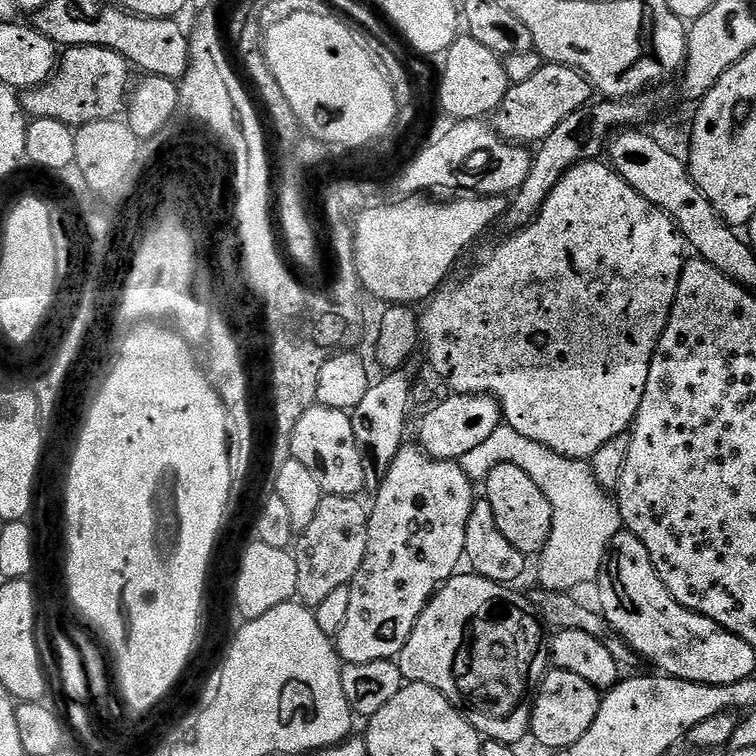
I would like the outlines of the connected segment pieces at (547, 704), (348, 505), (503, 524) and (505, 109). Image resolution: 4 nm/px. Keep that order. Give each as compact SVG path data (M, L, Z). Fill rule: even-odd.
M556 668L549 671L536 689L536 700L532 703L532 727L530 733L543 745L553 750L569 748L590 730L600 709L601 693L586 678Z
M325 496L318 506L318 514L314 514L314 522L310 522L310 526L306 526L304 532L299 533L294 541L294 555L296 558L296 565L298 566L298 586L296 587L296 596L299 603L303 604L305 608L315 609L322 606L322 601L326 599L334 590L339 590L342 586L351 585L354 574L358 574L358 566L362 566L362 562L366 558L366 542L368 541L368 513L369 509L360 505L361 501L354 496Z
M499 464L490 470L490 474L482 482L483 495L490 502L494 510L494 518L498 521L498 530L508 541L514 550L521 552L526 558L535 557L546 546L552 529L552 511L550 502L546 502L546 494L538 490L530 474L518 470L518 466Z
M544 62L541 69L536 74L531 75L526 82L512 84L509 87L506 98L492 113L490 123L502 139L521 146L536 146L541 140L547 138L550 130L554 130L554 126L558 126L558 122L570 118L570 114L579 112L582 108L589 107L590 101L593 99L591 96L594 96L592 84L588 77L582 75L579 70L570 66Z

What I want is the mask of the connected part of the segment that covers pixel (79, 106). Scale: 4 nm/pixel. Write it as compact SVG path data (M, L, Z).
M68 46L63 49L51 78L37 88L27 89L20 96L20 104L32 120L58 119L69 126L115 120L125 111L130 96L131 71L128 60L109 48Z

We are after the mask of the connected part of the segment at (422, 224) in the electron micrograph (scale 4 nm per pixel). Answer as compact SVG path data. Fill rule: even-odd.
M469 194L461 200L448 200L445 204L435 204L434 201L428 200L432 198L400 198L397 199L397 204L385 202L378 206L376 210L370 210L368 213L359 217L358 227L356 229L356 266L357 273L360 275L360 280L363 284L364 291L369 297L377 296L380 300L385 300L383 303L388 306L416 306L416 303L427 301L429 298L441 291L444 279L452 272L452 267L456 264L456 259L491 226L492 223L503 221L505 212L508 211L509 201L503 196L478 196Z

